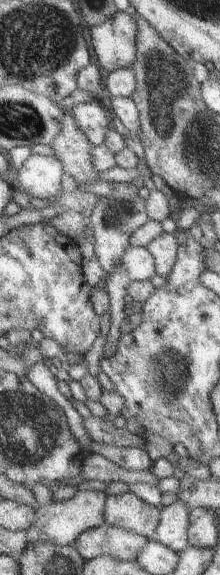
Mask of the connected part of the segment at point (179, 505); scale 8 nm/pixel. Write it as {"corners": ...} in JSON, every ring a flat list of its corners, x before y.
{"corners":[[182,500,162,506,157,525,149,540,159,542,171,551,180,552,188,546,186,531,190,508]]}

